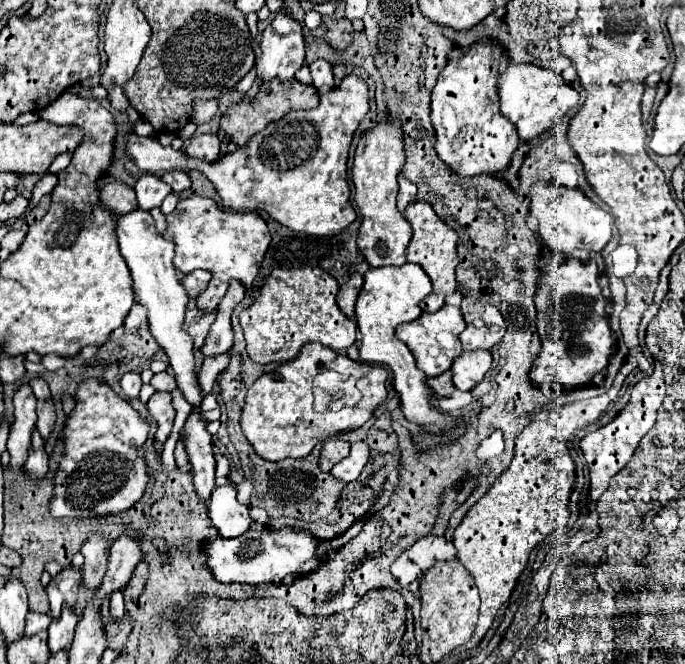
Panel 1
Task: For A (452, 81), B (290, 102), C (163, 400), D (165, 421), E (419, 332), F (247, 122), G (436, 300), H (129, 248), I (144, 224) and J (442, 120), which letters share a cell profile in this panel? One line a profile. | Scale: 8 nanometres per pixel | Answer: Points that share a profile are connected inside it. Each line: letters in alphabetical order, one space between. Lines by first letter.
A J
B F
C D
E
G
H I

